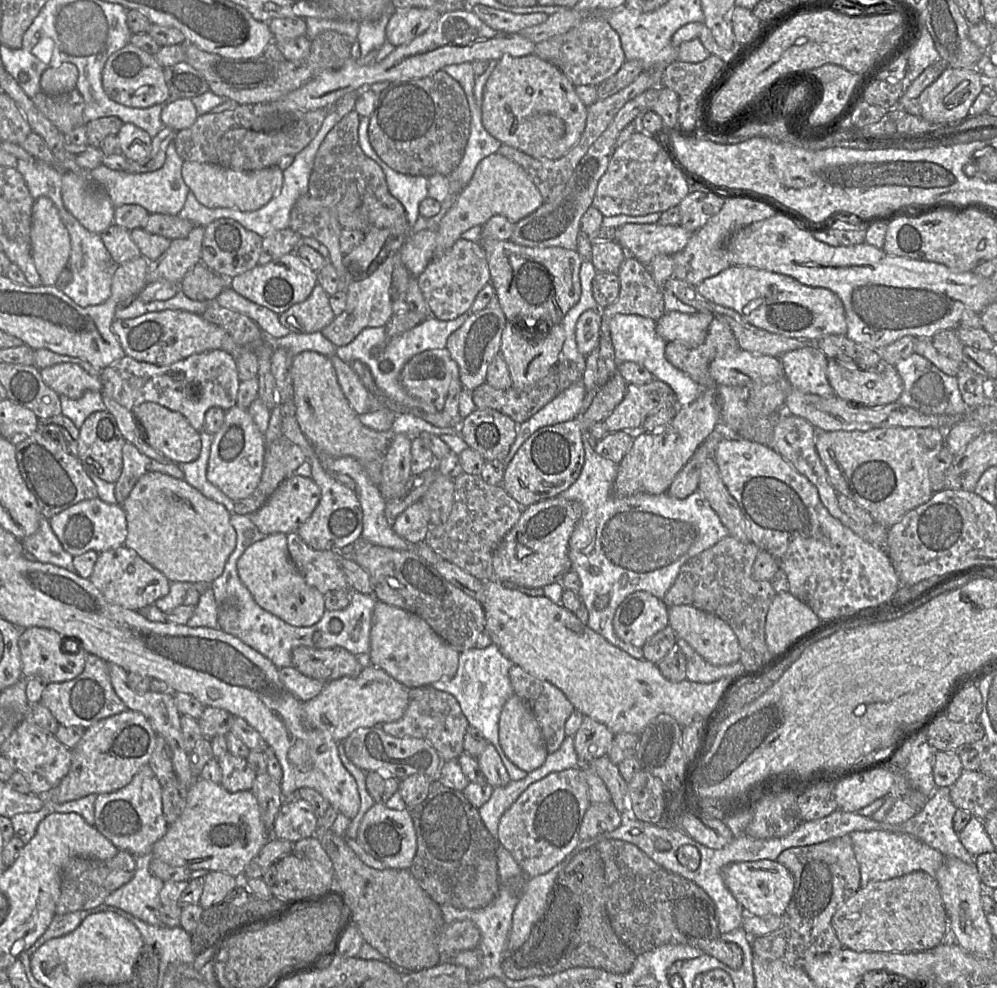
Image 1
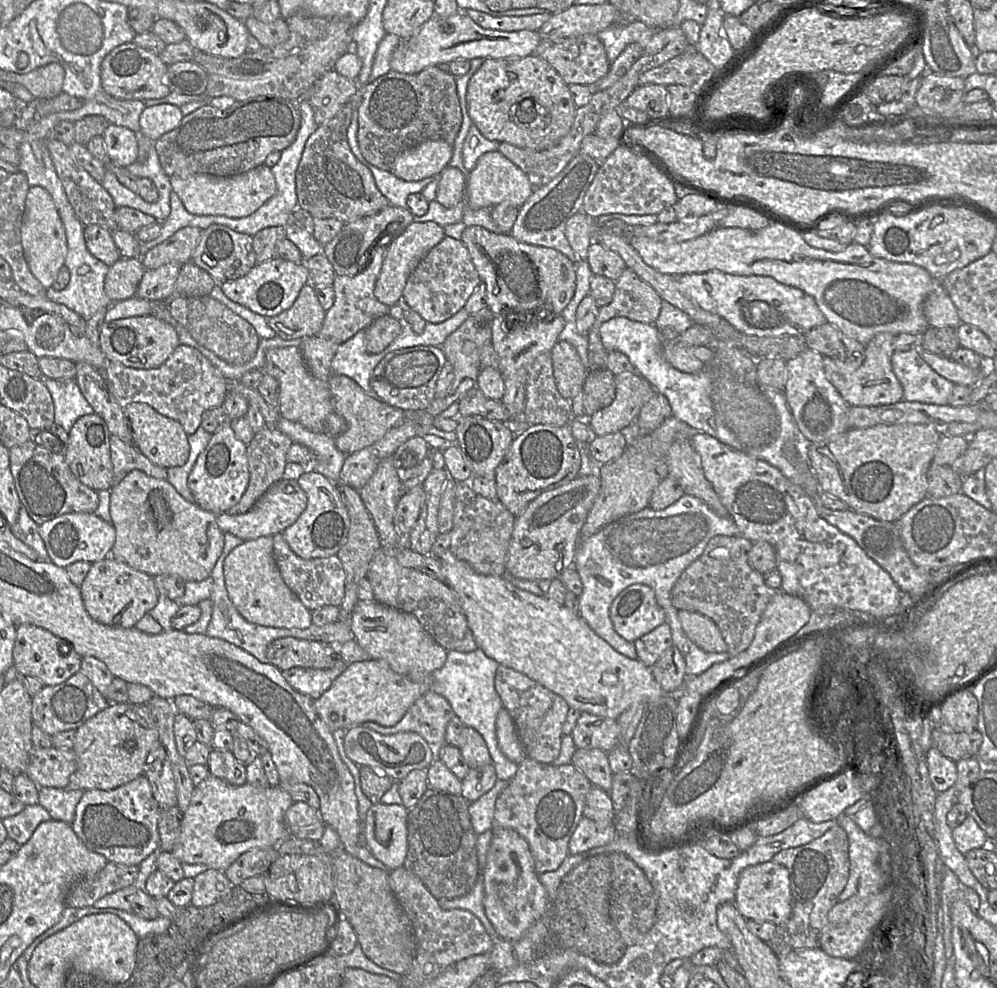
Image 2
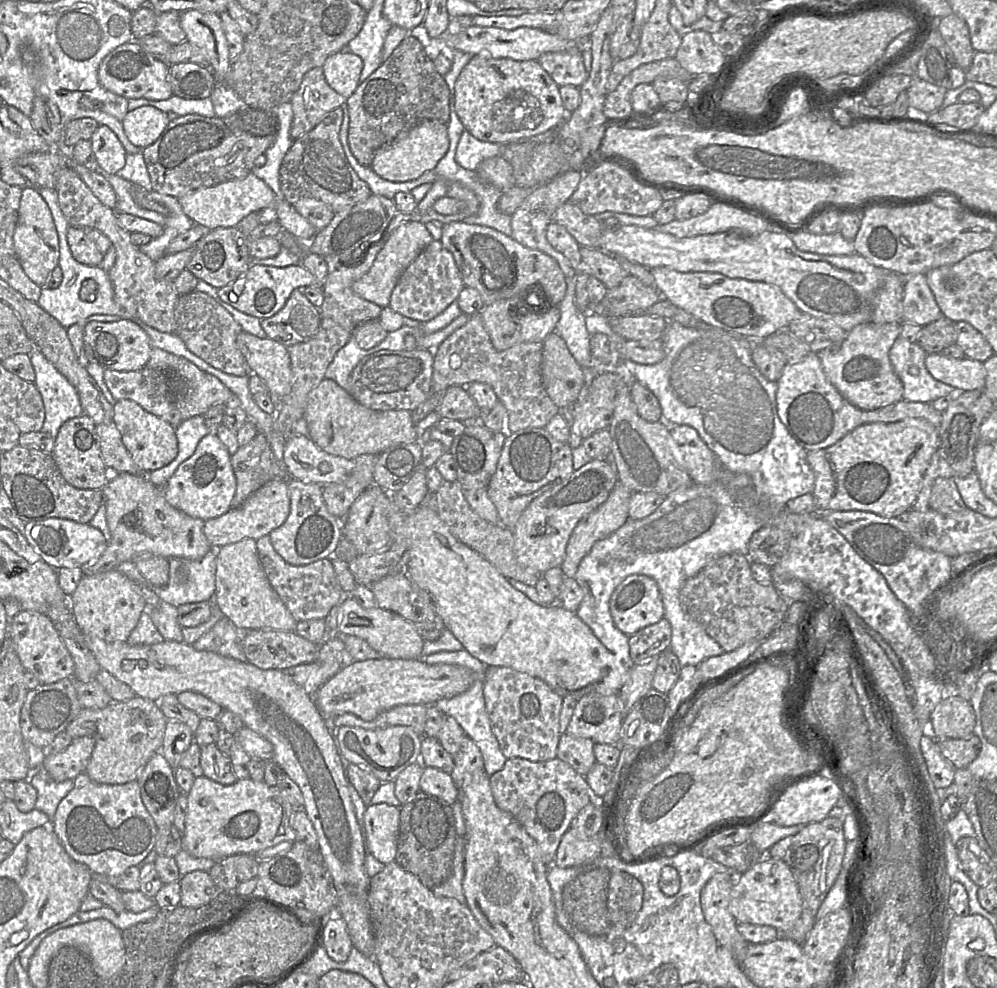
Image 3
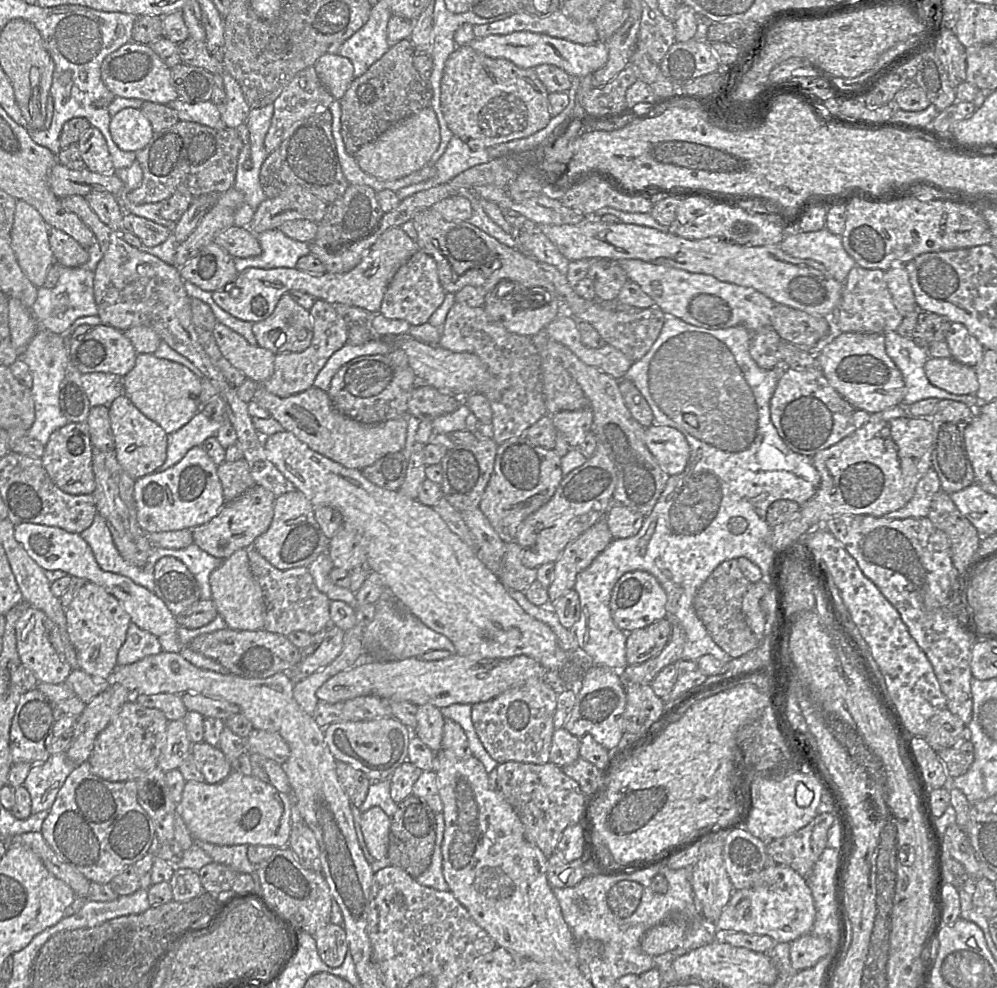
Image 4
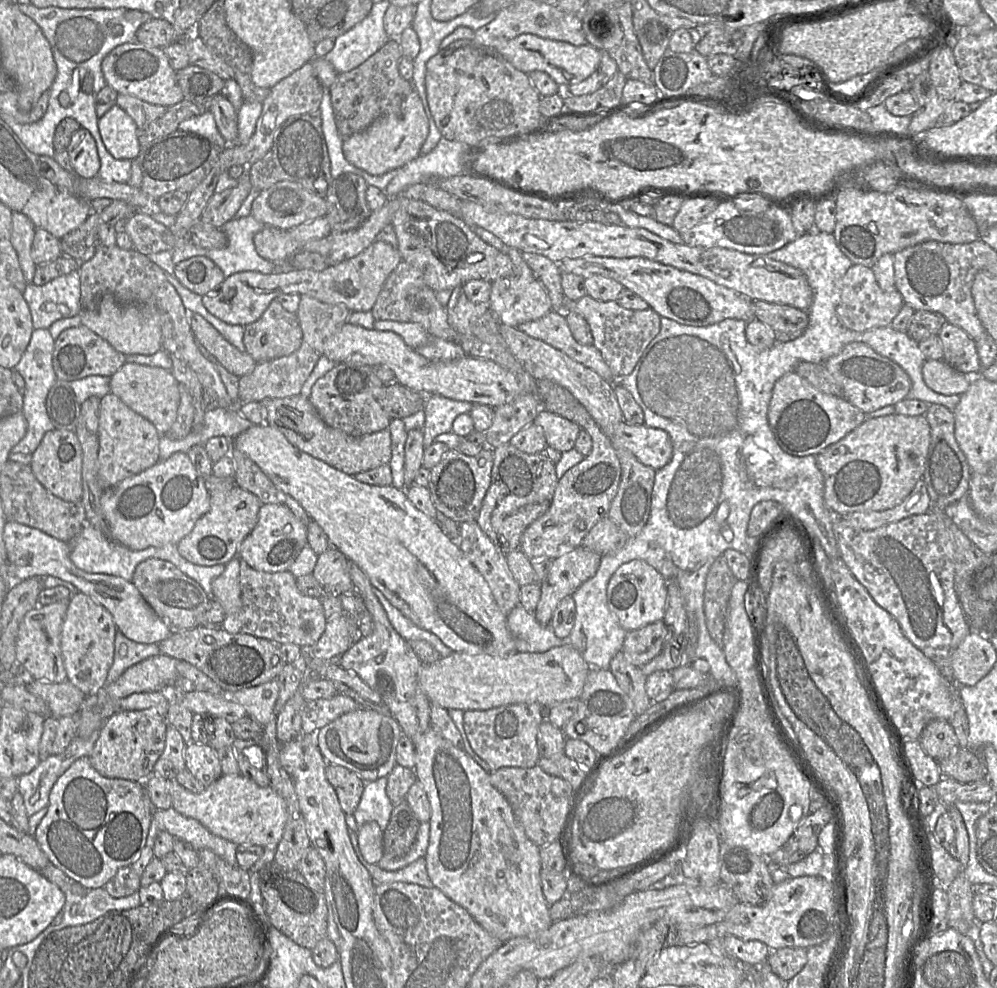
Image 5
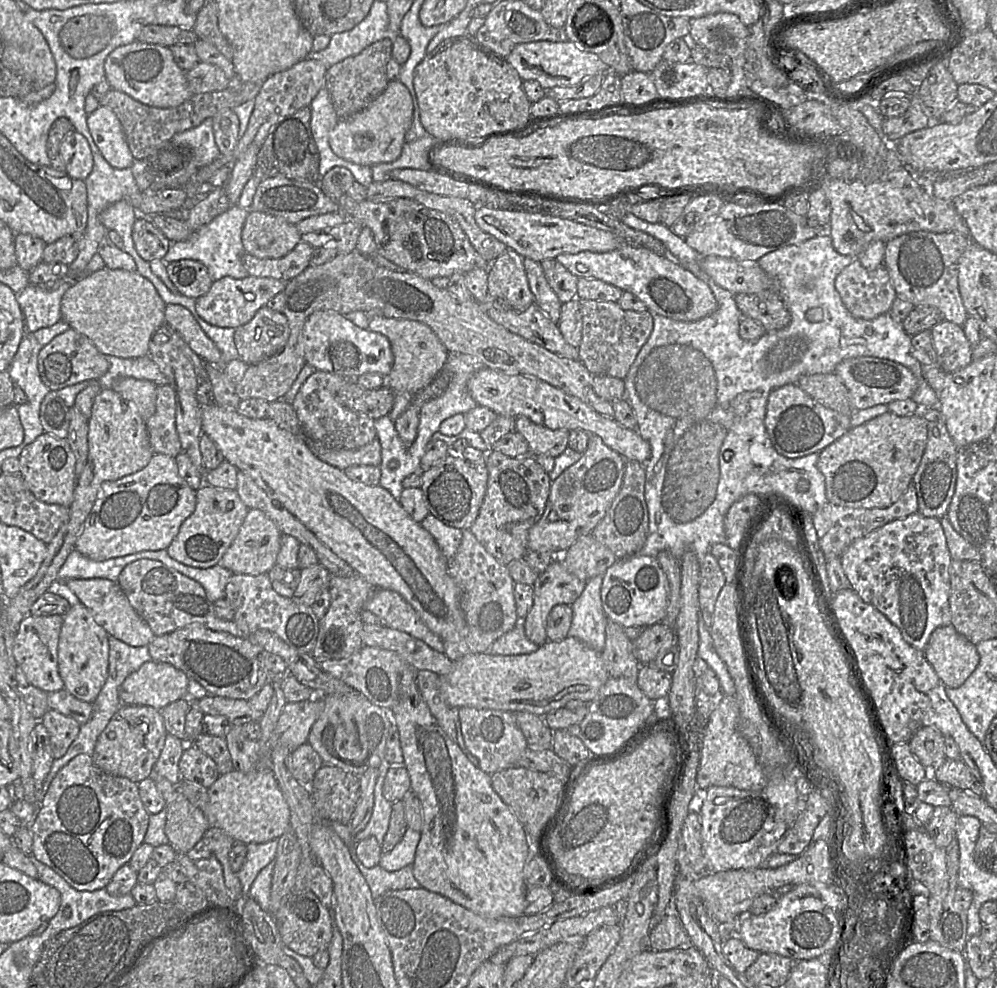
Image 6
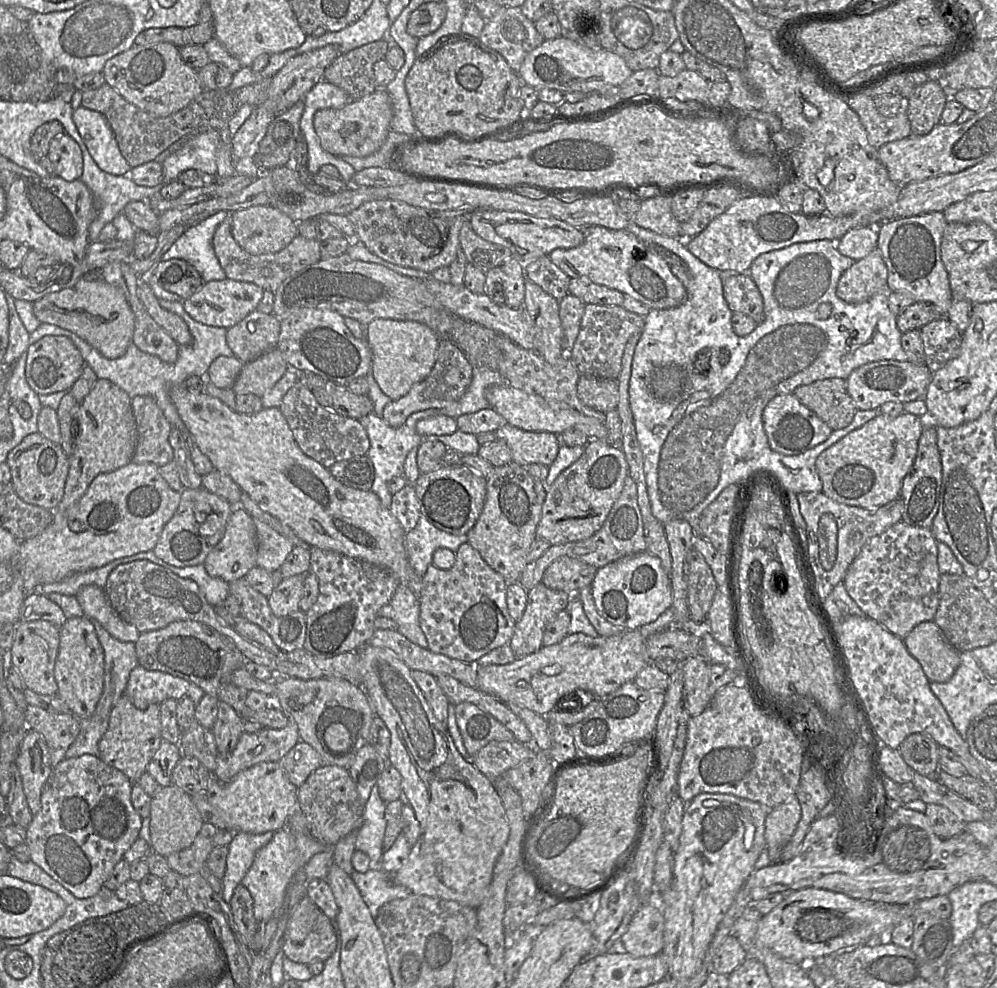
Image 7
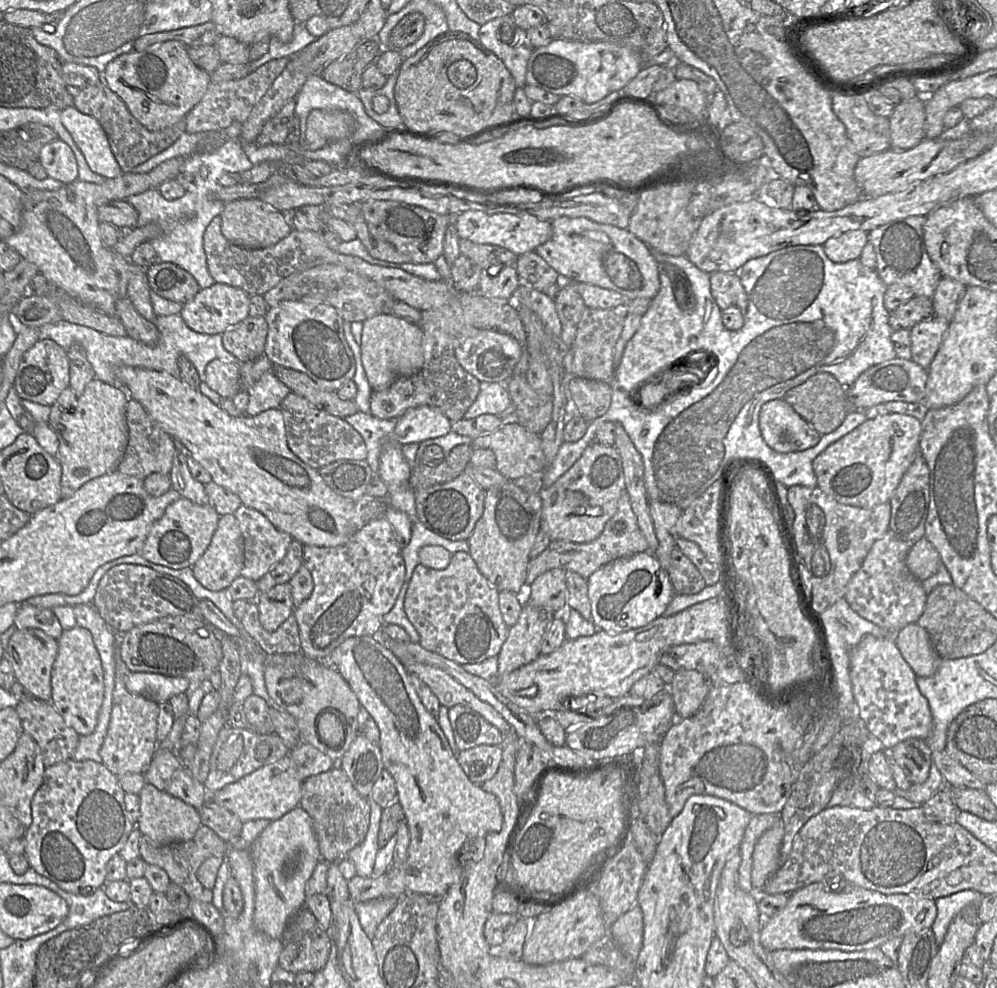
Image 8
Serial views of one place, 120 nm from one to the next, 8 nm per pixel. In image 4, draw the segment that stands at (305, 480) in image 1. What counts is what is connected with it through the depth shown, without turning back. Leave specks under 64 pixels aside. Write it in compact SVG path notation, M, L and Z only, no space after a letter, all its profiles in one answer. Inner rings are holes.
M253 486L234 500L226 502L210 521L191 529L193 544L221 560L228 558L239 549L253 545L255 539L265 533L271 525L276 498L269 490Z

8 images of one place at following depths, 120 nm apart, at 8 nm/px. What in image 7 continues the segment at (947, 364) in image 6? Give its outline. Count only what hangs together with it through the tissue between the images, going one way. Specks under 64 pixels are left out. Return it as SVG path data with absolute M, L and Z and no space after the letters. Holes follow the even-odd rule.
M946 316L920 328L925 364L934 373L959 355L962 333Z

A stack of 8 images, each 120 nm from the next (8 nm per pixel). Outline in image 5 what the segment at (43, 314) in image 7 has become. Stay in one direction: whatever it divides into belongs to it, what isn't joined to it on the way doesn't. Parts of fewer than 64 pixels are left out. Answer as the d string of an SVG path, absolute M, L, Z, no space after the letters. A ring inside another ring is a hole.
M103 297L95 309L82 309L78 316L81 325L92 330L126 356L152 355L162 349L160 314L154 307L122 306L112 297Z

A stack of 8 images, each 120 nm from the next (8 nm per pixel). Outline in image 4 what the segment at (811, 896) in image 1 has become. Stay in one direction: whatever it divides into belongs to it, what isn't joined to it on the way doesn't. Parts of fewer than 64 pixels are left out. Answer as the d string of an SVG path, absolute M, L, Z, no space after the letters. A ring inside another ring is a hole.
M821 813L805 827L767 845L768 856L777 864L786 865L807 877L827 847L828 831L838 816Z

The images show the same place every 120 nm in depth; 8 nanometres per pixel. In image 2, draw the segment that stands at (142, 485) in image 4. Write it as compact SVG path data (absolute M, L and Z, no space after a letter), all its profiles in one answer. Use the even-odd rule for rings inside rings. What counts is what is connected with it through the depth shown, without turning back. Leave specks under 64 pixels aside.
M227 420L212 434L205 449L199 454L188 477L188 487L194 497L194 503L214 514L222 514L237 504L249 483L247 444L238 440Z

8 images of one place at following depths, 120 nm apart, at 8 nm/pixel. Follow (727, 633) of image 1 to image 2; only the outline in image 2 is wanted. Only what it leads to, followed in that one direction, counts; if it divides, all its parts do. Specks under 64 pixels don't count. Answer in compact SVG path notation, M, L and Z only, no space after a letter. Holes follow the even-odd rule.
M679 610L678 617L687 637L700 649L712 653L728 651L718 626L709 617L685 610Z

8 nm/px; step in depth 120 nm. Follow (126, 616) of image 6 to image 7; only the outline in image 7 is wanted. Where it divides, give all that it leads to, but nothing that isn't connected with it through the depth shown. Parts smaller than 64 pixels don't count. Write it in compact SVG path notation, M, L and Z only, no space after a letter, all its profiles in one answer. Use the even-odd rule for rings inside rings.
M87 585L75 597L84 611L84 616L97 620L111 636L122 642L135 643L138 640L141 633L115 612L103 588Z

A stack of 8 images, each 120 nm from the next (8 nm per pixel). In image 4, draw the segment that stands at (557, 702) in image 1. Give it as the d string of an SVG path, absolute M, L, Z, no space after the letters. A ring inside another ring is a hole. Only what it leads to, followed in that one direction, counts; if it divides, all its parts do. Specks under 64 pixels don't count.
M530 678L523 685L509 689L486 702L472 705L471 720L474 729L489 755L499 764L508 761L542 765L549 762L552 736L555 730L554 714L558 692L542 679Z

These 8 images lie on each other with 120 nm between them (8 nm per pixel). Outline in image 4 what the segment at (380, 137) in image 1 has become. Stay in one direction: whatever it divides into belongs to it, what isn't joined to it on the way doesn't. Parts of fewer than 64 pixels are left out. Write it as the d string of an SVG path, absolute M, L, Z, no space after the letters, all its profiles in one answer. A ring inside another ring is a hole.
M409 38L391 45L365 73L353 79L339 100L341 135L351 156L354 156L362 146L375 141L395 124L431 106L431 84L414 67L415 53Z

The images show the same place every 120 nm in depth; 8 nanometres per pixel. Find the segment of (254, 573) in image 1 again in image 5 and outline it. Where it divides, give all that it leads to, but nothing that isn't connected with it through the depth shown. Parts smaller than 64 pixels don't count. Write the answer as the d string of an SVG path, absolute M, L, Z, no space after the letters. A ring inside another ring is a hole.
M232 558L225 565L224 572L212 581L213 598L222 605L226 616L237 613L242 607L240 565L240 558Z

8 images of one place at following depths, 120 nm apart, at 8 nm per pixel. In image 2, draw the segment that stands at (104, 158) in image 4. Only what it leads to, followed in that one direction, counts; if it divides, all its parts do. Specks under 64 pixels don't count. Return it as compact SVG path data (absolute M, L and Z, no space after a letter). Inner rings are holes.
M110 124L102 134L110 161L128 167L138 158L138 141L135 132L124 127Z

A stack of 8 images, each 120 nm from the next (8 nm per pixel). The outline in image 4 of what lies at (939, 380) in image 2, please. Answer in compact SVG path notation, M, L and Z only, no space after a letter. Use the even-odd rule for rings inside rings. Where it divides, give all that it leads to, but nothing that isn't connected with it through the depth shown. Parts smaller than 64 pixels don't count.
M895 331L884 333L887 355L901 371L905 382L903 405L909 406L927 398L949 399L979 409L981 402L975 395L957 395L942 390L930 383L924 366L929 358L926 348L915 344L912 339L904 338Z

